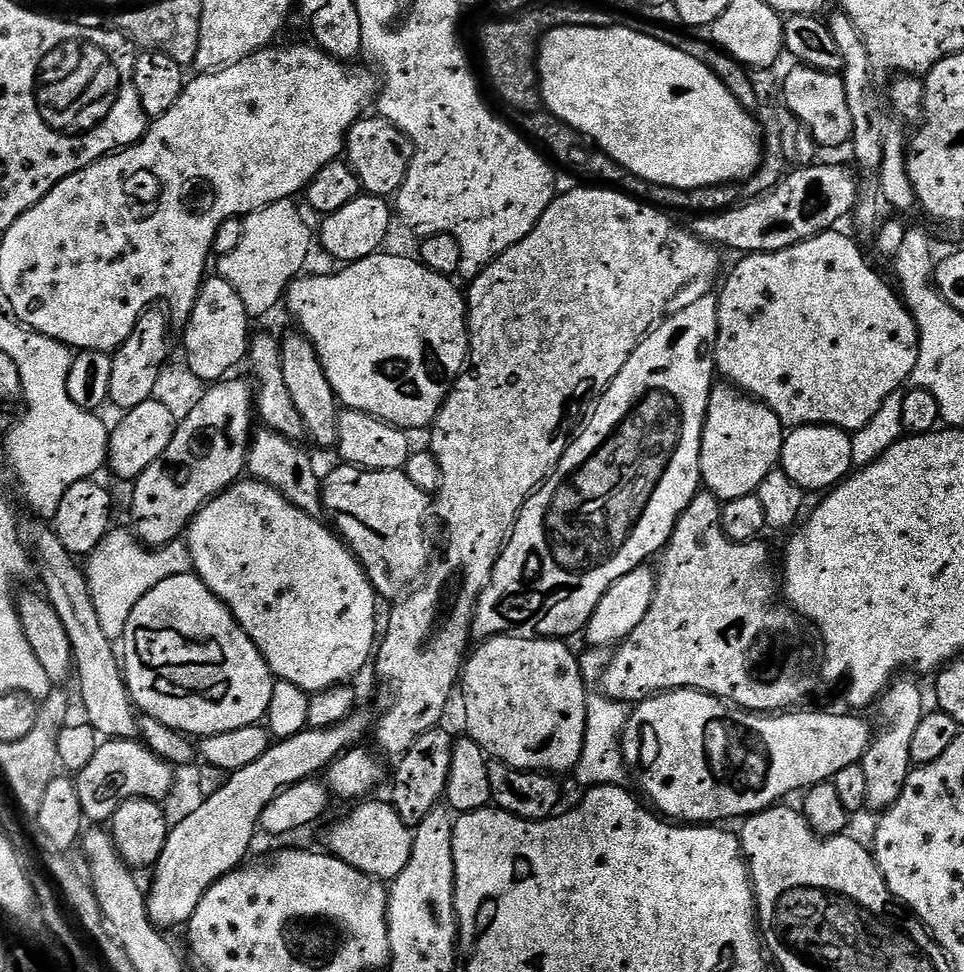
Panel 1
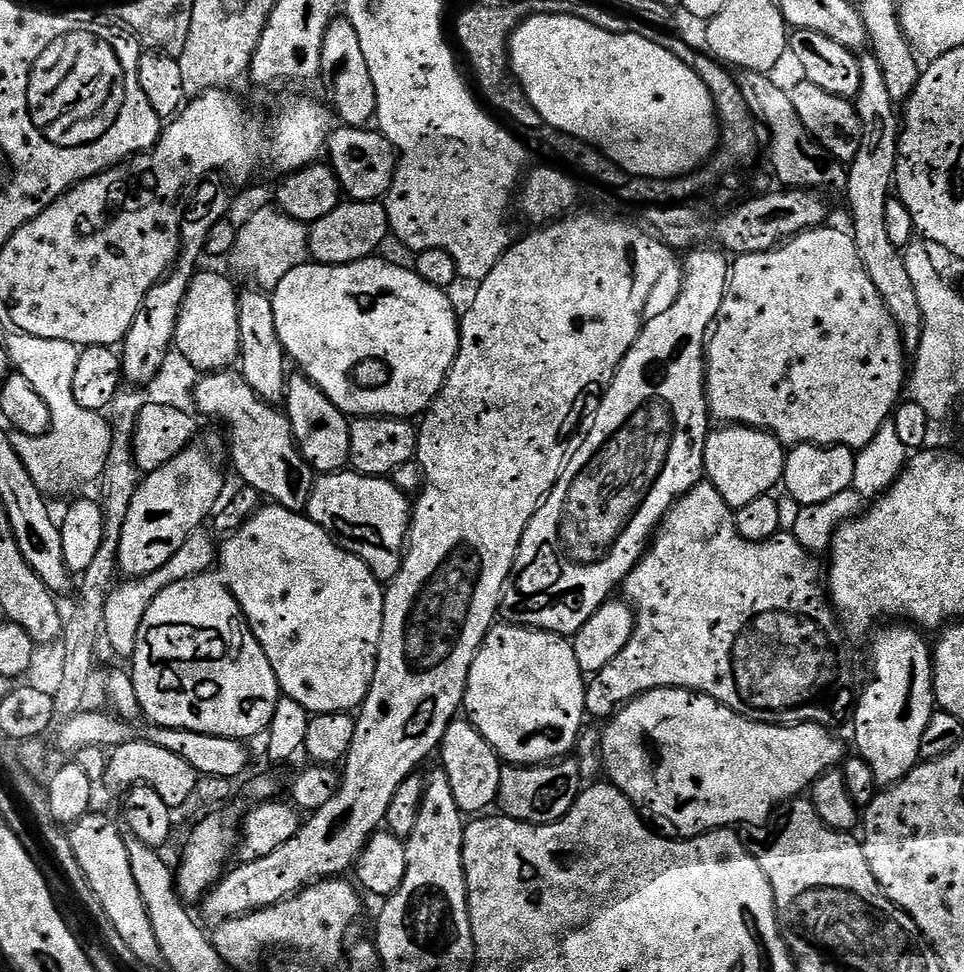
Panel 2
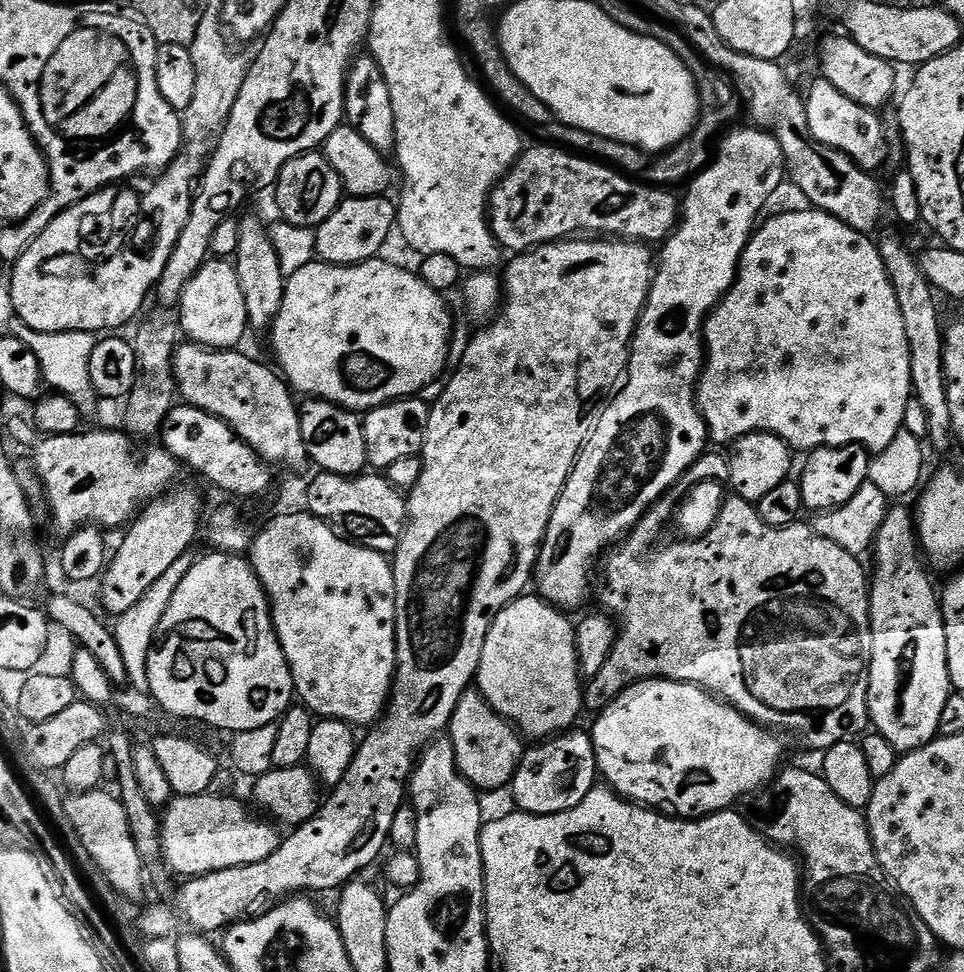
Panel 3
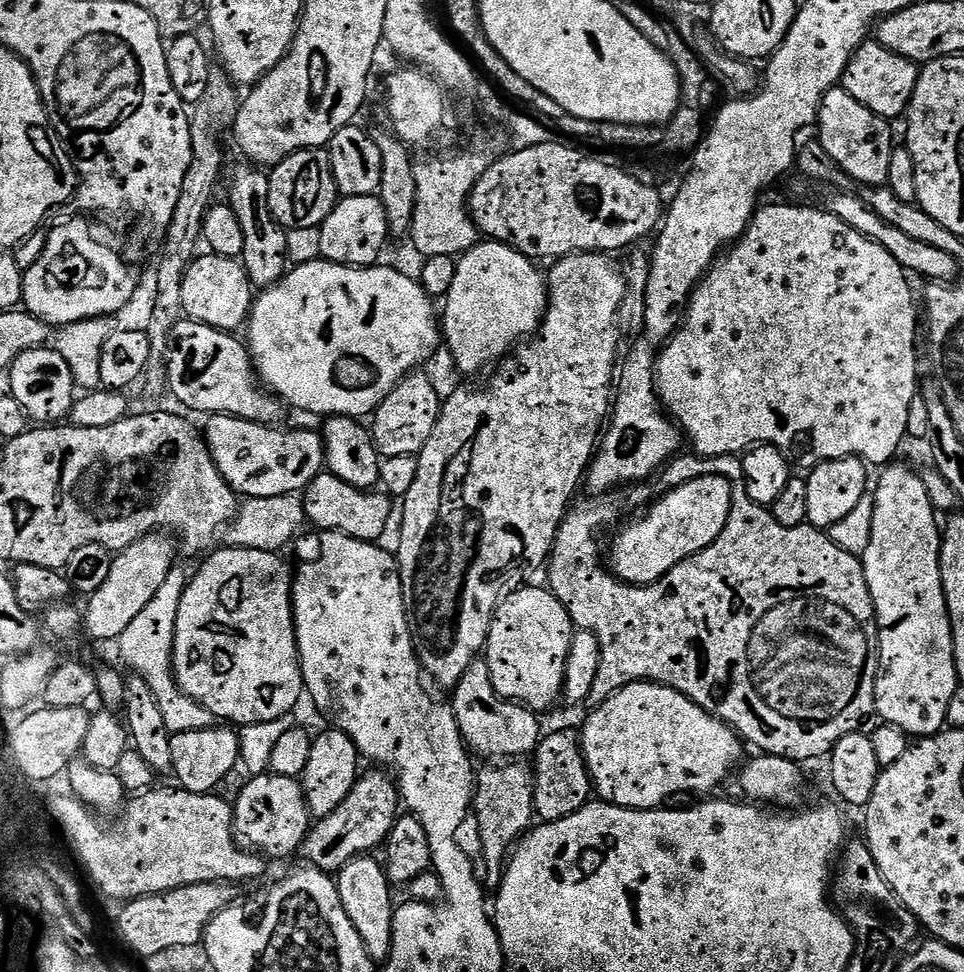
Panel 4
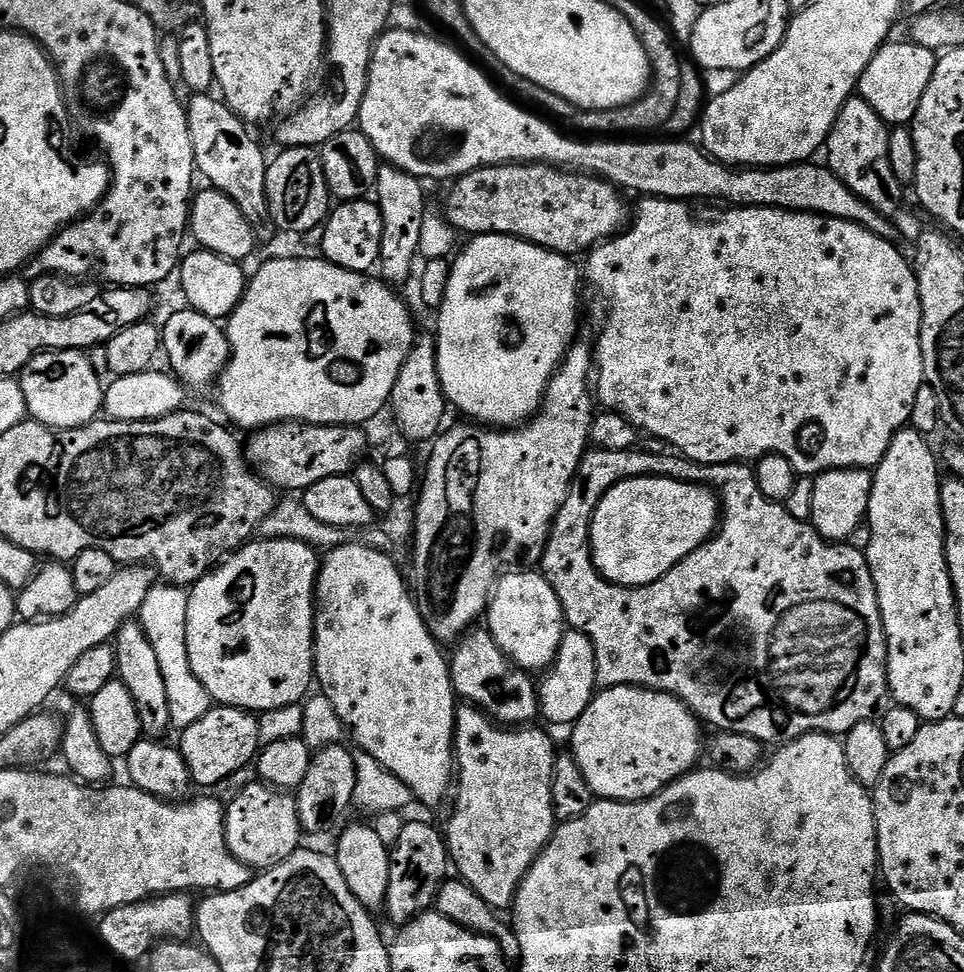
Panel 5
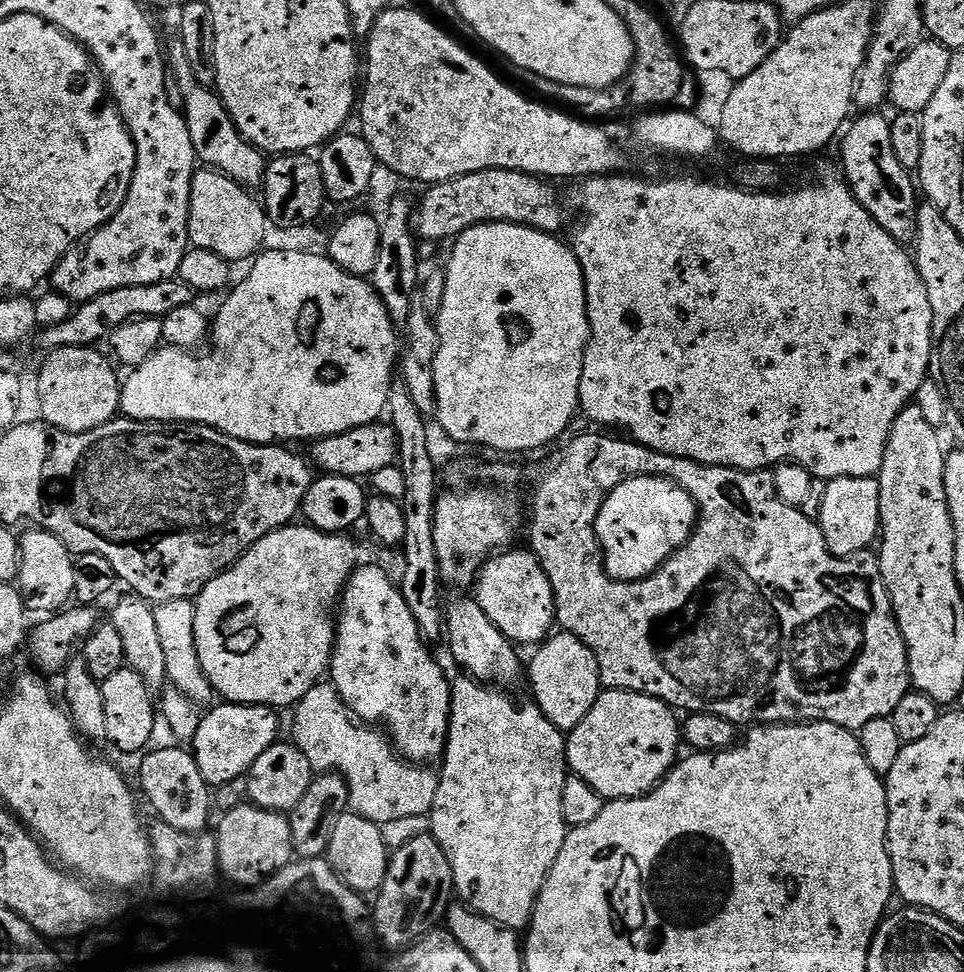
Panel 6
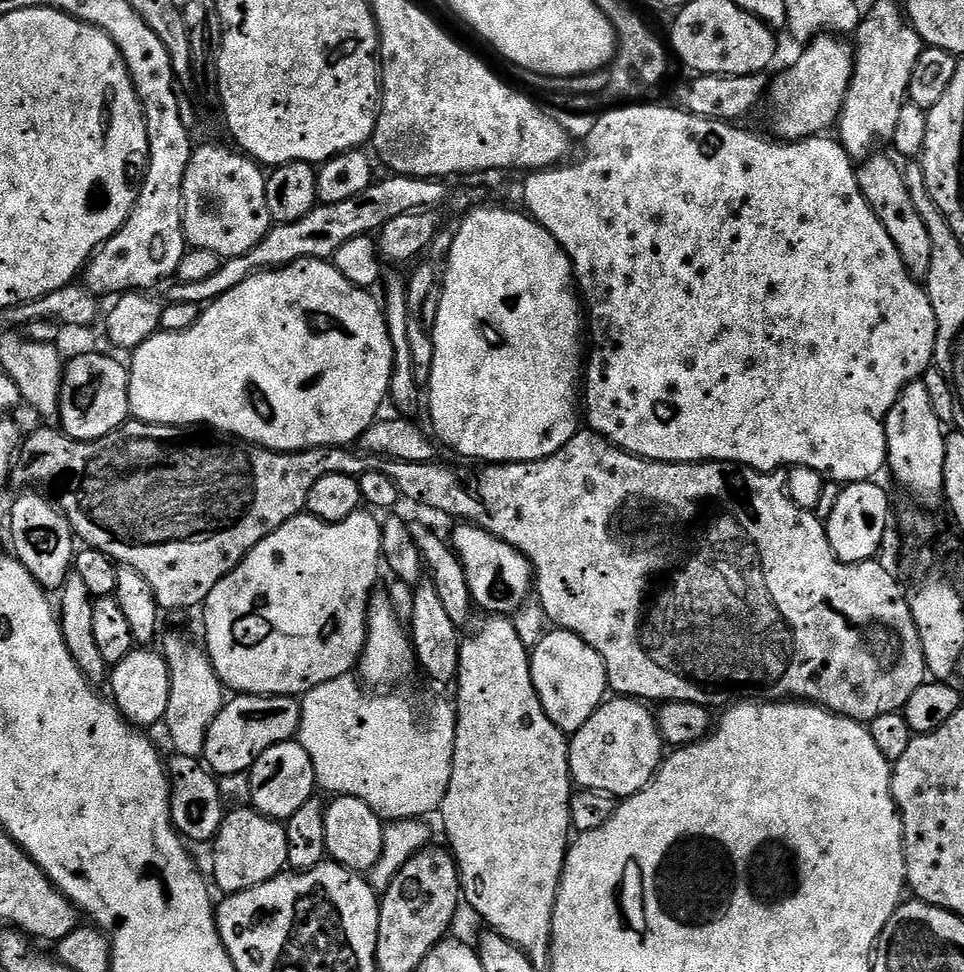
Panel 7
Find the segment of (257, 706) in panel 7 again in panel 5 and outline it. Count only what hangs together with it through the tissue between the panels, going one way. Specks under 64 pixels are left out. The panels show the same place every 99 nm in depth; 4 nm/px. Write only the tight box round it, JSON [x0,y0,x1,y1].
[178,706,262,788]

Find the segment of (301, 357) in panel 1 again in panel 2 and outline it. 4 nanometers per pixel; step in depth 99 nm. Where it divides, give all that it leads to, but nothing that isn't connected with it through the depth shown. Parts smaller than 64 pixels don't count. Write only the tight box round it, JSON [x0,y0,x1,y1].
[286,374,352,474]

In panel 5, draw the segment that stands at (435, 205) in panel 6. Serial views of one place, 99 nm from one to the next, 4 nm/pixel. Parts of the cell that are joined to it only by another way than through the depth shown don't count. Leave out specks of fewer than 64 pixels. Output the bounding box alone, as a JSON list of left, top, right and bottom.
[442,164,630,258]

